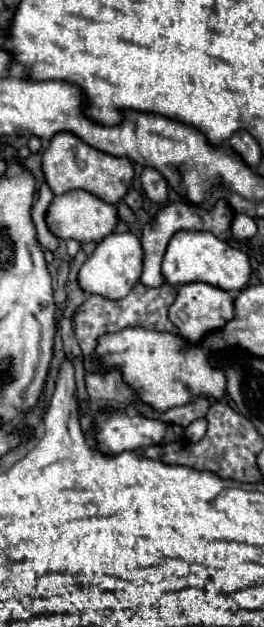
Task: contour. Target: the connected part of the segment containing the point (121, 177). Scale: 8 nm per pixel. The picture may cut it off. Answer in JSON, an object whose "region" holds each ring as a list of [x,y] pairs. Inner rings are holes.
{"region":[[[59,132],[57,136],[51,138],[49,148],[43,152],[41,168],[45,174],[45,182],[49,184],[49,188],[55,196],[61,196],[69,190],[83,188],[109,204],[117,204],[119,200],[123,200],[123,196],[127,194],[127,190],[133,182],[133,164],[129,158],[109,156],[109,154],[85,144],[81,138],[73,136],[71,132]]]}

